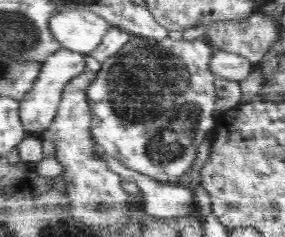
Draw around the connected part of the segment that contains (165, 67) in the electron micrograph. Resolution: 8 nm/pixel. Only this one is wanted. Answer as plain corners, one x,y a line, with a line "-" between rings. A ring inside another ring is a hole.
133,36
132,40
126,46
123,46
117,54
111,56
106,62
101,63
101,70
99,70
98,75
95,76
95,80
91,82
87,90
87,100
90,104
91,133
93,133
93,139
95,139
96,144
105,151
105,155
119,160
121,165
131,170
150,176
158,183
177,185
179,178
187,173
187,170
193,165
197,157
197,149
201,146
203,140
205,140
207,132
214,131
216,128
216,112
214,110
216,103
214,81
216,78
209,71
208,67
215,51
204,38
186,42
183,39
181,41
173,41
169,37
164,40
155,41
154,39

